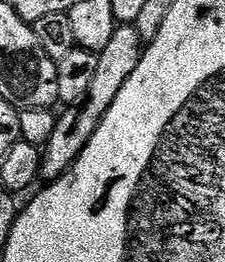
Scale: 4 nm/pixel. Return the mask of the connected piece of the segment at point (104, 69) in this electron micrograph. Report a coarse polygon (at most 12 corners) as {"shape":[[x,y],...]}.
{"shape":[[118,24],[97,53],[87,94],[57,117],[41,180],[58,180],[103,122],[143,51]]}

